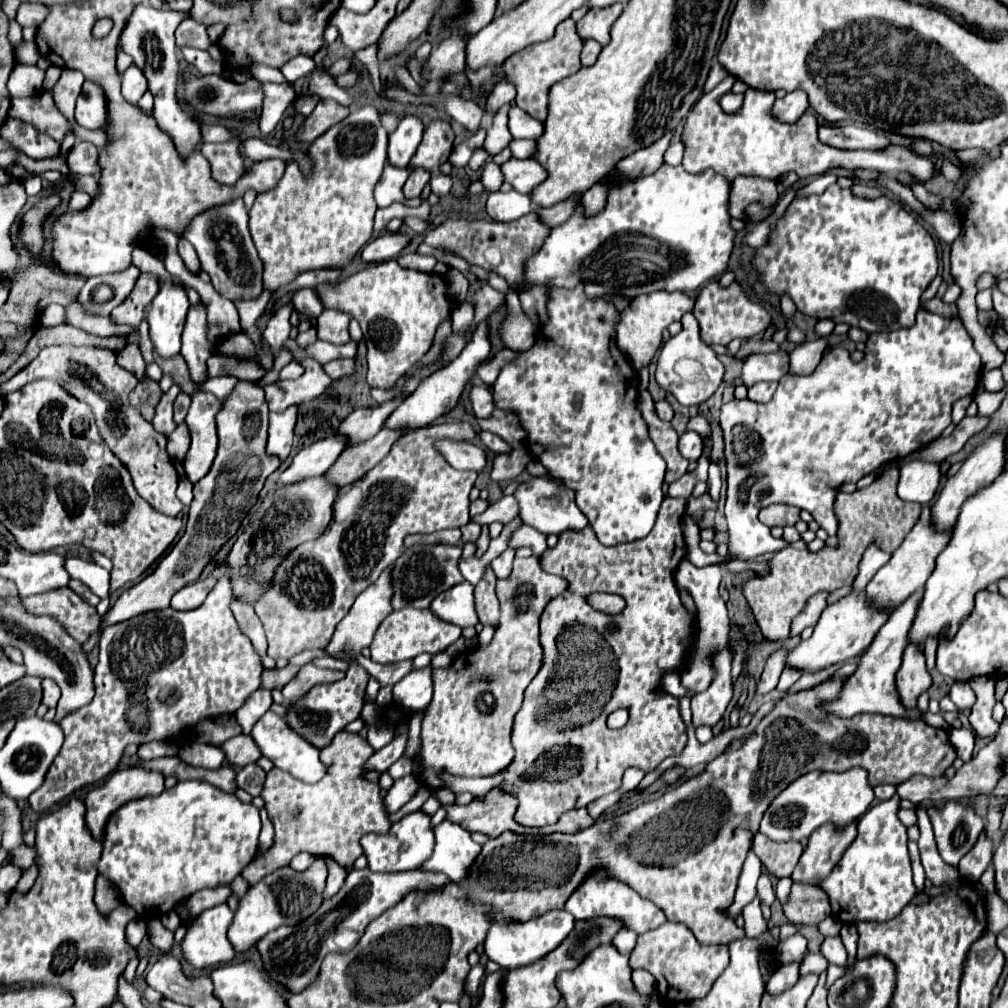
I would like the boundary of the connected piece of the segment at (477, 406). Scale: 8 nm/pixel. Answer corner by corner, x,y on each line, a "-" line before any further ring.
472,386
470,390
470,400
472,400
472,412
478,418
490,418
496,404
492,400
492,394
484,386

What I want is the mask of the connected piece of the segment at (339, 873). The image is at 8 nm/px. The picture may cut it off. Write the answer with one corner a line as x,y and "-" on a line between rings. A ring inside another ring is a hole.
318,856
318,858
324,860
324,864
328,866
328,872
330,872
328,874
328,884
326,884
326,898
328,898
328,896
336,894
342,888
344,880
346,880
346,874
348,874
348,868
340,866
338,862
328,858
328,856

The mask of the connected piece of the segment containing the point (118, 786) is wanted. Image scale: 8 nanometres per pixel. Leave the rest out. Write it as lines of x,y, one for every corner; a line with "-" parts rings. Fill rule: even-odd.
126,768
126,770
116,770
102,786
92,788
86,796
84,796
84,804
86,804
86,826
92,834
94,840
102,842
104,840
104,830
106,824
110,820
110,812
116,812
120,806
124,806
126,802
144,798
144,796
158,796
160,792
164,792
164,776
158,776
158,772
146,772
144,768

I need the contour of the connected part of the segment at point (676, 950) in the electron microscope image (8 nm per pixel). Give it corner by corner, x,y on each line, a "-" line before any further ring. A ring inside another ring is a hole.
674,922
662,924
662,928
650,930
638,936
638,944
632,950
630,966
644,968
656,978
656,990
664,1002
682,1002
704,998
714,984
714,980
728,966
728,946
726,944
700,944
694,934

